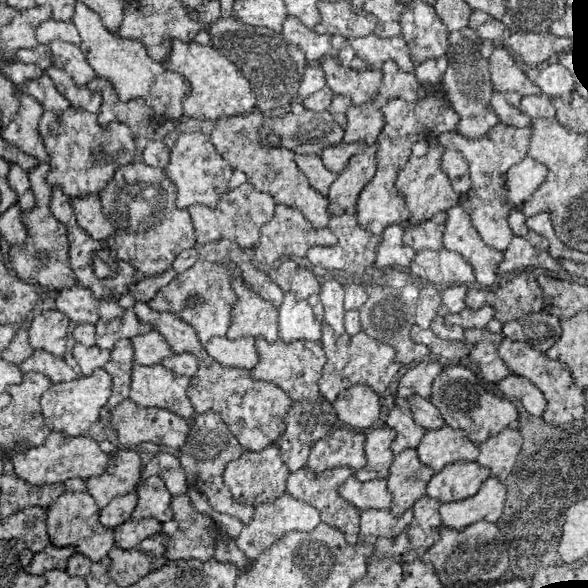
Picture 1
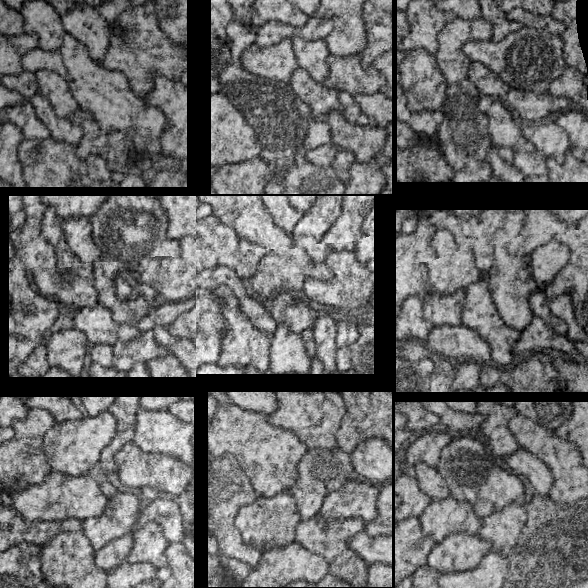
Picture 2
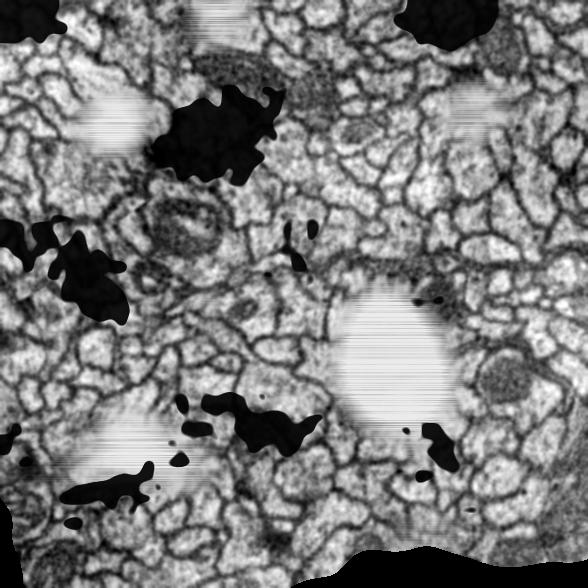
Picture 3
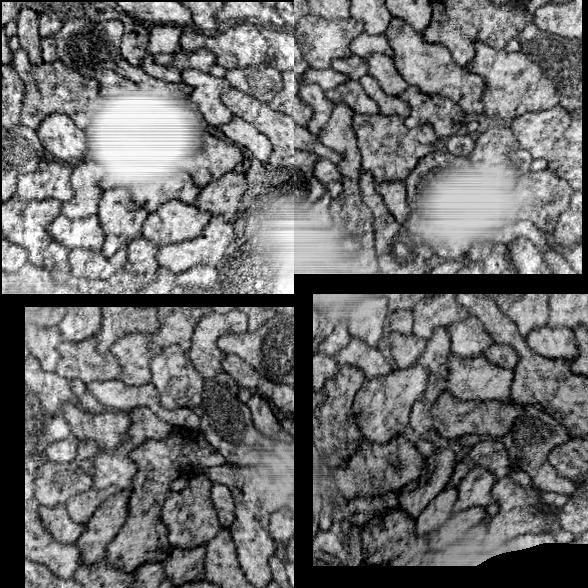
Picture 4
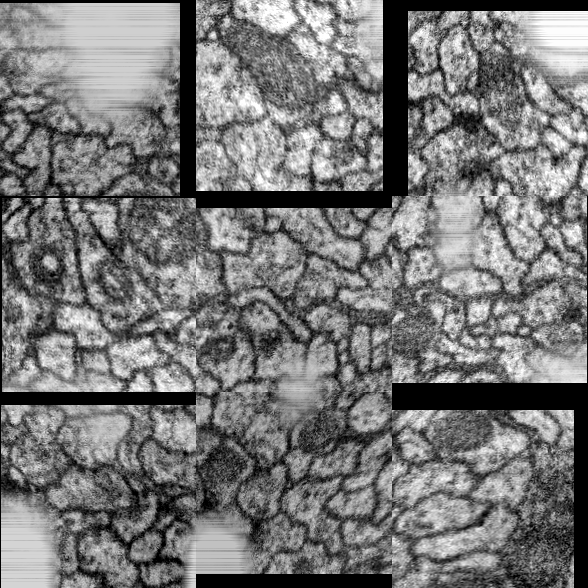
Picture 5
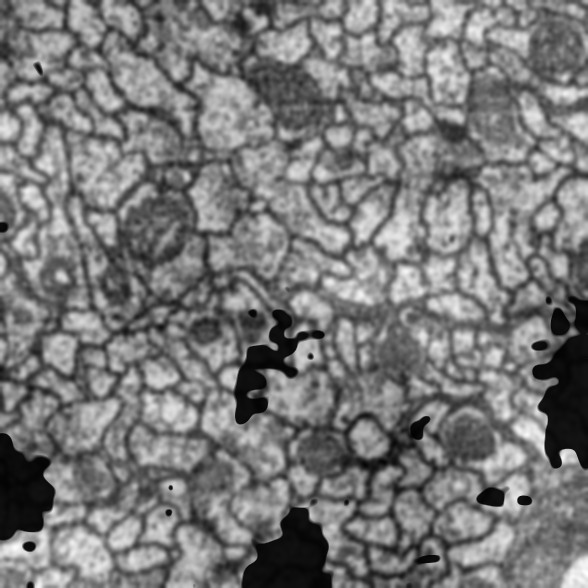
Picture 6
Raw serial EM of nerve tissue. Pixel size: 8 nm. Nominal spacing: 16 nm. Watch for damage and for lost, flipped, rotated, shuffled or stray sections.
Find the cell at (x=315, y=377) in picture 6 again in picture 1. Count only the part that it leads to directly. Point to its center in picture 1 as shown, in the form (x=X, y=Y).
(x=296, y=367)

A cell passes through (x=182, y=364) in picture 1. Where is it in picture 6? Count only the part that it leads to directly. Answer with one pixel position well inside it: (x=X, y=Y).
(x=194, y=391)

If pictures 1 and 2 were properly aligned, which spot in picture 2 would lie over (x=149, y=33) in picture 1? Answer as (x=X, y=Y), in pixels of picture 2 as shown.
(x=134, y=68)

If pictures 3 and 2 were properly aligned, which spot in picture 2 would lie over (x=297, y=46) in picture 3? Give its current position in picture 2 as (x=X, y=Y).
(x=318, y=72)

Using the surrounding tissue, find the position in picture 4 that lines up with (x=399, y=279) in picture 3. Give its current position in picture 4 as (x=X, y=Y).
(x=47, y=17)

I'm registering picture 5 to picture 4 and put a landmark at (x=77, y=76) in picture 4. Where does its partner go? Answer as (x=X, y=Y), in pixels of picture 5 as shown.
(x=401, y=358)

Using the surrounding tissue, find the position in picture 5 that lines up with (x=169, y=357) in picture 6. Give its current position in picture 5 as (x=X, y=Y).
(x=181, y=365)

